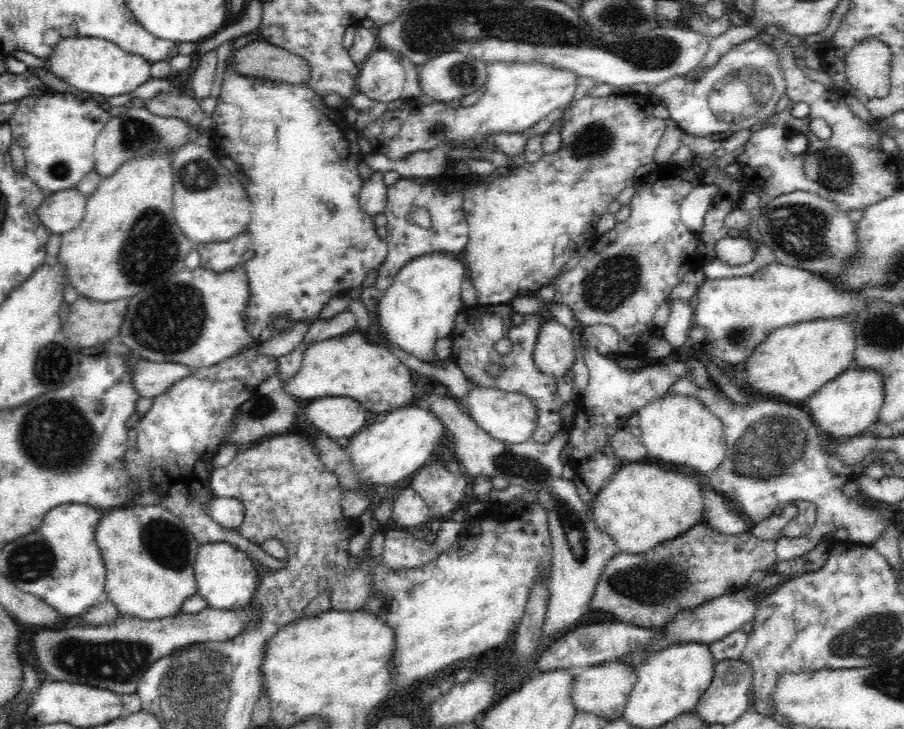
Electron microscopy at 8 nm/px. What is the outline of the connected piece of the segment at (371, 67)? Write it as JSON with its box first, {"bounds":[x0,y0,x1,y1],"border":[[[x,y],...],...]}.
{"bounds":[357,49,405,103],"border":[[[377,49],[360,64],[357,92],[371,100],[388,103],[401,99],[404,84],[405,71],[396,52]]]}

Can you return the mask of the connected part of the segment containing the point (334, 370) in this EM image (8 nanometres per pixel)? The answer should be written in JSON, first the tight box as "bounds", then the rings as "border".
{"bounds":[283,331,419,417],"border":[[[348,331],[328,340],[313,342],[307,349],[300,370],[283,381],[283,389],[299,401],[331,396],[354,397],[371,417],[377,414],[381,417],[395,408],[419,402],[419,392],[411,377],[411,370],[386,347],[370,340],[364,332]]]}

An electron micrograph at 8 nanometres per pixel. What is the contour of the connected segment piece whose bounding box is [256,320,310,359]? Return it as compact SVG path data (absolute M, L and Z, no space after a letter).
M291 321L291 325L287 329L283 328L278 334L268 338L266 342L258 342L256 347L265 356L276 359L281 358L296 350L296 346L304 338L309 325L306 321Z

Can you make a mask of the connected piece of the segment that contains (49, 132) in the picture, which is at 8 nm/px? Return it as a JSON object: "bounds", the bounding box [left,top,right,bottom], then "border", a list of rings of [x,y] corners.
{"bounds":[6,90,111,193],"border":[[[49,90],[44,95],[22,98],[6,123],[24,151],[25,176],[47,193],[53,193],[74,188],[94,168],[96,138],[111,118],[93,99],[81,100],[70,92]]]}

